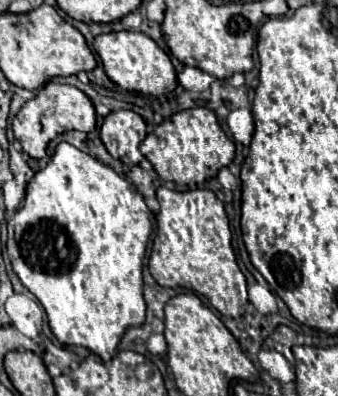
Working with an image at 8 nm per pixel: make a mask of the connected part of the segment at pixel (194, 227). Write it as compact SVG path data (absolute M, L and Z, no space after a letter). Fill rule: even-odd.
M158 188L156 198L160 202L160 212L156 214L158 230L148 262L154 280L162 288L188 288L206 296L222 316L242 316L248 306L246 278L236 264L222 202L209 189L176 192Z

